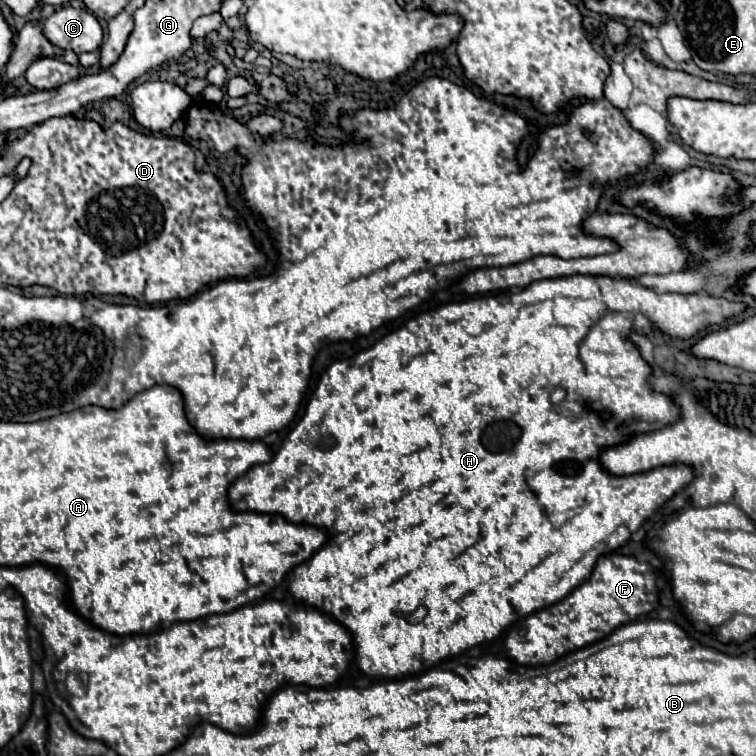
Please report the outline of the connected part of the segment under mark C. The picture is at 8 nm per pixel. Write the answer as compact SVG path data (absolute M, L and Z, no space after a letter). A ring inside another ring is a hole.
M64 6L48 16L42 24L44 36L62 50L96 52L102 44L104 30L98 18L86 8Z

